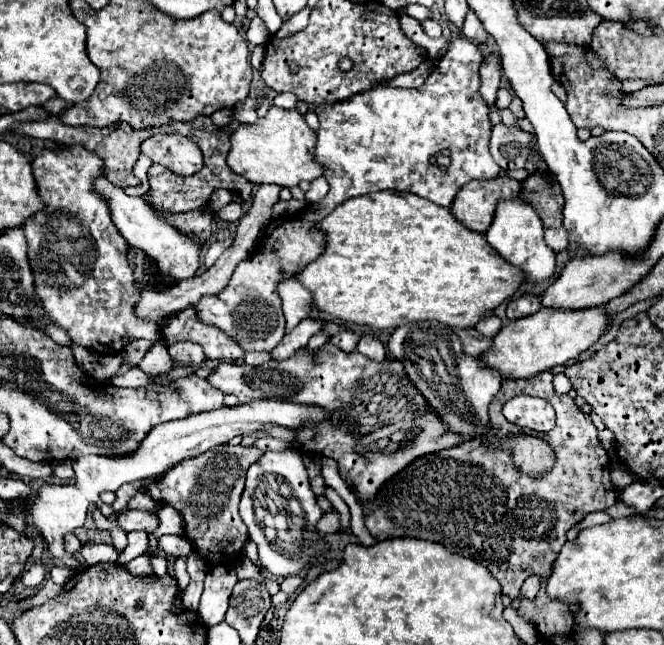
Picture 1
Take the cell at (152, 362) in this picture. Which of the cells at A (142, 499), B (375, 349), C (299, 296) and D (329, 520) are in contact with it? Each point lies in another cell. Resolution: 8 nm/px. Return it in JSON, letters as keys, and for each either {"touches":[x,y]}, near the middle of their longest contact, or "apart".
{"A":"apart","B":"apart","C":"apart","D":"apart"}

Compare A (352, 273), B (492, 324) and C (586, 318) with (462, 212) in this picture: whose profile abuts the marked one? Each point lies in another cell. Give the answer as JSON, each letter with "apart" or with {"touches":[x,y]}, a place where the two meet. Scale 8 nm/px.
{"A":{"touches":[462,224]},"B":"apart","C":"apart"}

